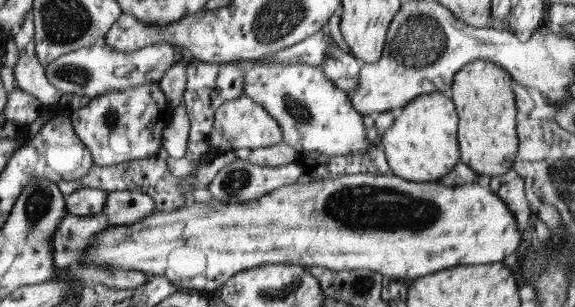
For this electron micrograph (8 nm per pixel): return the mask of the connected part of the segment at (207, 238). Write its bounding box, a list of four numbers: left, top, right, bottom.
[74,173,522,291]

